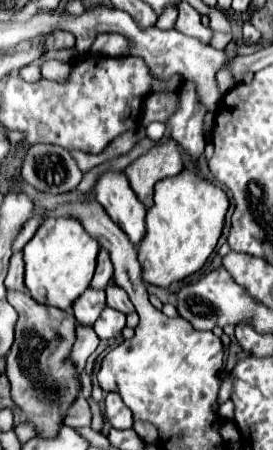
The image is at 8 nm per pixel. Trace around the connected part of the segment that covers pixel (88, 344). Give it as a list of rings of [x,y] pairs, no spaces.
[[[82,323],[76,325],[76,343],[72,347],[72,361],[74,361],[78,371],[84,369],[86,359],[94,353],[94,349],[98,347],[98,341],[100,339],[94,333],[92,325],[82,325]]]

